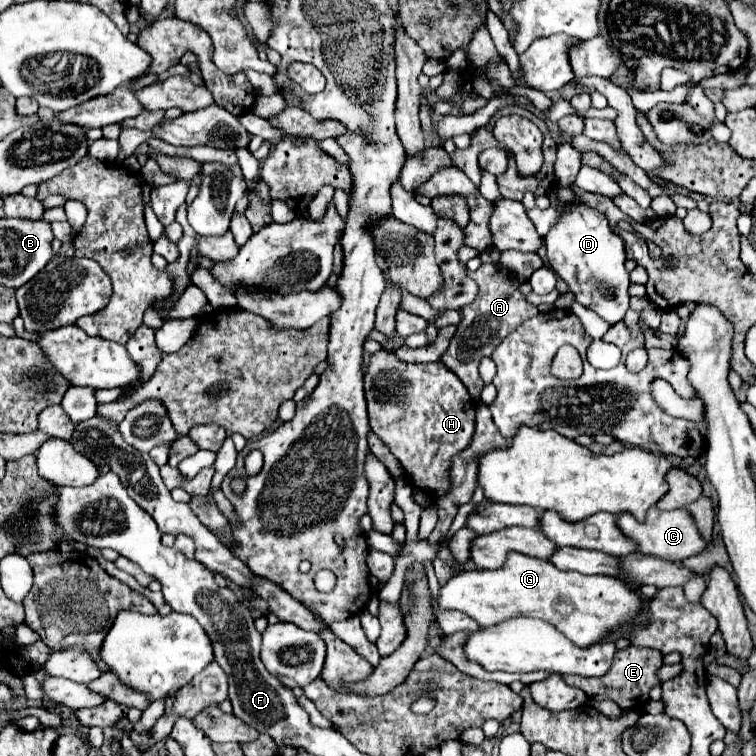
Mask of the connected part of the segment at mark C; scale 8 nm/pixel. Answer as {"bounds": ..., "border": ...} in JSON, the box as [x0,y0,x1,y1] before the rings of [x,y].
{"bounds":[617,507,705,561],"border":[[[651,507],[647,511],[645,521],[637,521],[633,515],[629,513],[619,513],[617,515],[617,527],[621,529],[621,533],[631,539],[637,545],[639,553],[645,555],[653,555],[653,557],[661,557],[665,561],[679,561],[691,555],[697,555],[705,549],[705,541],[701,539],[693,519],[689,517],[687,509],[673,509],[673,511],[659,511],[655,507]]]}

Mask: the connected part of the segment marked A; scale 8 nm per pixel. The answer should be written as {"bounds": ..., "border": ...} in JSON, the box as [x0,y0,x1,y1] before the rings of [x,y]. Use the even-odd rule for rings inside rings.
{"bounds":[439,263,539,403],"border":[[[487,263],[481,265],[477,271],[469,271],[469,277],[473,277],[479,285],[479,295],[477,301],[473,301],[473,305],[467,305],[465,309],[461,309],[463,313],[463,321],[457,327],[449,349],[439,357],[439,361],[453,371],[461,383],[467,387],[469,395],[473,397],[473,401],[479,403],[479,393],[481,393],[481,377],[477,371],[477,365],[483,357],[489,357],[491,351],[513,331],[517,329],[525,319],[533,317],[539,313],[539,309],[531,303],[525,301],[525,297],[519,293],[519,281],[513,281],[513,277],[509,277],[509,271],[501,269],[497,263]]]}

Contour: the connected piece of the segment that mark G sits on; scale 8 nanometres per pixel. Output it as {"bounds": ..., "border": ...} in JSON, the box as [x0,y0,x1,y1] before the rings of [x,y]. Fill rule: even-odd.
{"bounds":[437,553,641,647],"border":[[[509,553],[507,561],[499,569],[473,569],[453,575],[445,585],[441,585],[437,595],[439,609],[443,611],[461,611],[477,621],[477,625],[495,625],[497,621],[505,621],[509,617],[535,617],[551,623],[559,629],[571,643],[577,647],[589,647],[603,639],[609,631],[627,625],[641,607],[641,597],[621,585],[615,577],[609,575],[583,575],[577,571],[561,571],[553,563],[537,557],[525,557],[521,553]]]}

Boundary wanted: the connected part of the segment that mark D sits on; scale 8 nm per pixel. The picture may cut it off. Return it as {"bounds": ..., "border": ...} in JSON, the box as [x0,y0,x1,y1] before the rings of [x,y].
{"bounds":[545,193,629,325],"border":[[[547,193],[547,197],[551,203],[559,203],[563,207],[559,223],[545,237],[549,265],[569,285],[581,305],[595,311],[609,325],[623,321],[629,309],[629,273],[625,269],[625,249],[621,237],[611,233],[609,221],[595,209],[561,203],[555,193]]]}

